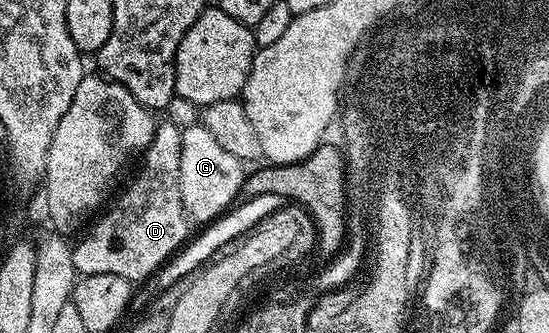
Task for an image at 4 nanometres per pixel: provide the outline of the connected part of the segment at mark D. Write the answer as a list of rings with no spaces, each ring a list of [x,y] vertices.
[[[169,119],[159,120],[155,124],[152,143],[148,143],[148,147],[142,150],[140,154],[142,162],[138,165],[138,174],[127,183],[126,190],[118,198],[116,198],[117,196],[113,198],[113,201],[115,200],[114,206],[106,214],[103,212],[81,234],[81,236],[83,235],[82,242],[73,246],[72,263],[74,264],[75,274],[83,277],[120,275],[132,283],[142,283],[151,274],[157,273],[163,265],[182,249],[184,242],[187,240],[186,232],[192,228],[192,225],[187,218],[186,209],[182,206],[180,183],[178,182],[180,179],[181,142],[182,129],[174,125]]]

